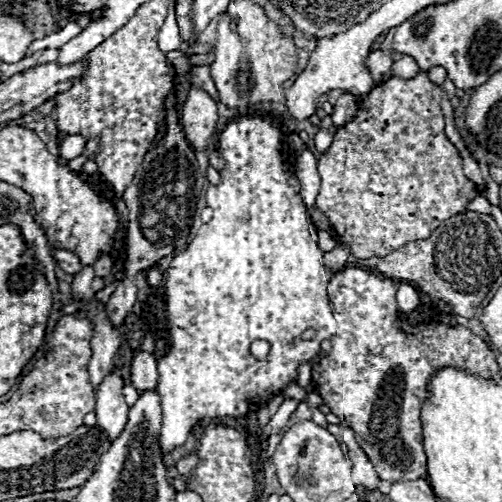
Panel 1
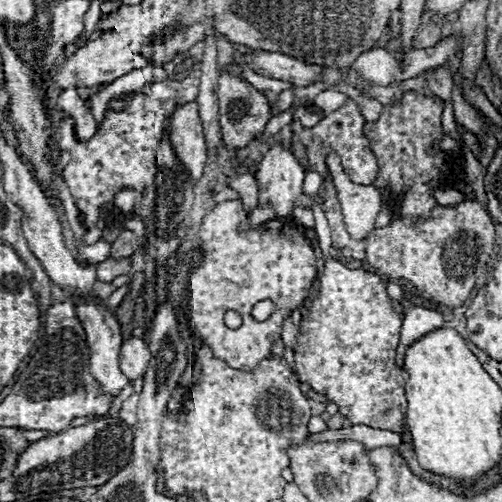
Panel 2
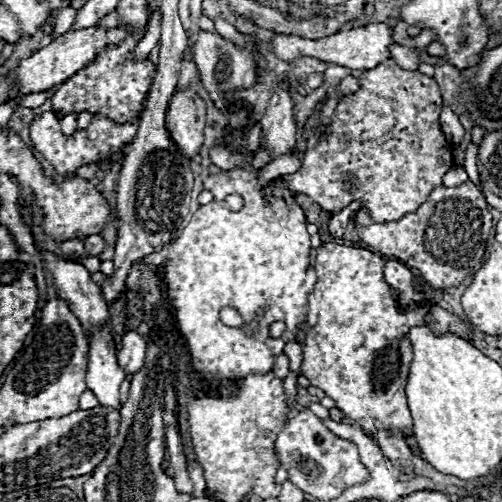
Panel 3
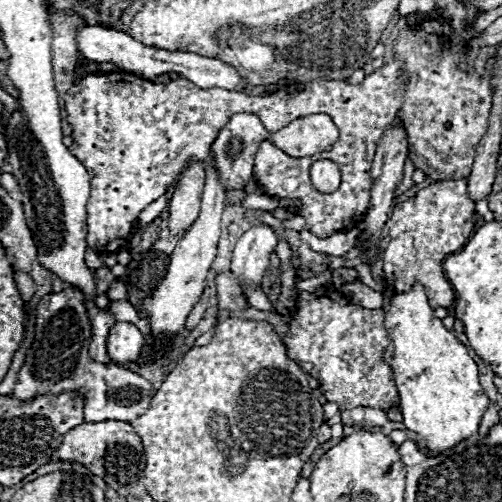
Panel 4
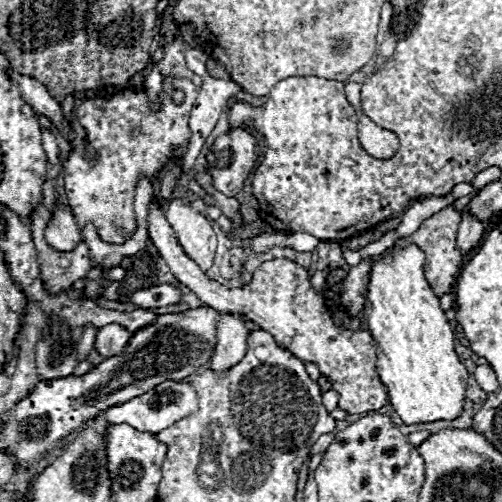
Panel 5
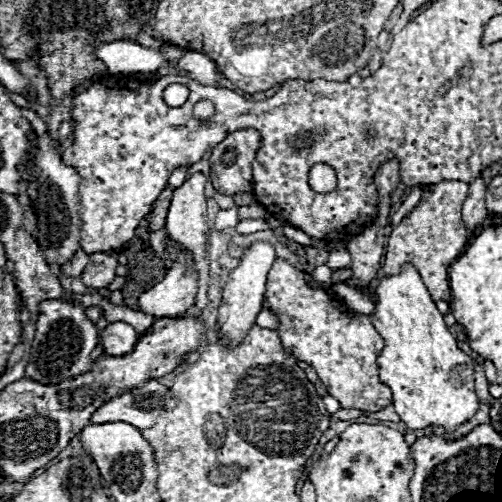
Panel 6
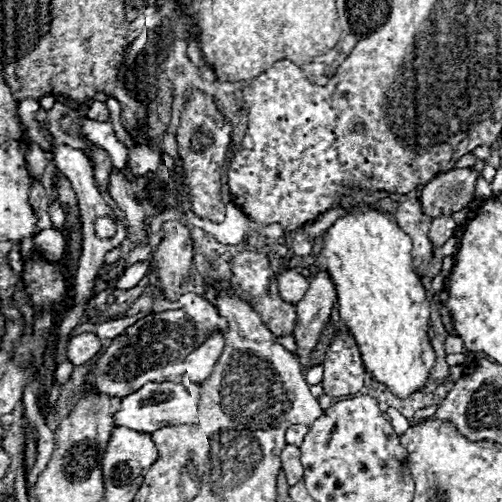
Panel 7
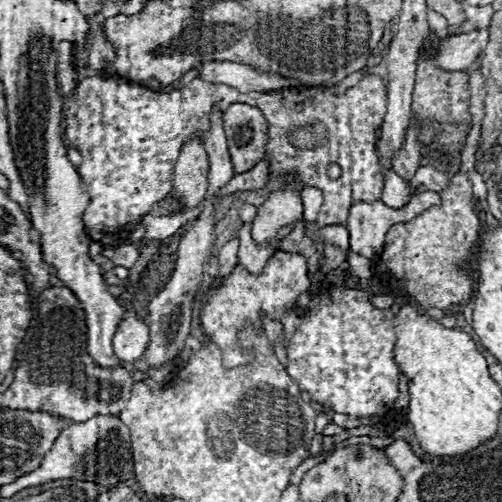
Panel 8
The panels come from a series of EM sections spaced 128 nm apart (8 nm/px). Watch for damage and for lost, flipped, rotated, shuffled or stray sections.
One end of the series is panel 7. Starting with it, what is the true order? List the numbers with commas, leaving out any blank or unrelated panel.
7, 5, 6, 4, 8, 2, 3, 1

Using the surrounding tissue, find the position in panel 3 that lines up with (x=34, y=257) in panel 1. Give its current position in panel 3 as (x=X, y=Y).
(x=24, y=248)

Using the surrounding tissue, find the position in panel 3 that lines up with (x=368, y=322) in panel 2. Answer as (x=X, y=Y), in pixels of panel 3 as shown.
(x=359, y=303)

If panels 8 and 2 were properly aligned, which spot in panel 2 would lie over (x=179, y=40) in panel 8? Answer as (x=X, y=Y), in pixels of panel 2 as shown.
(x=173, y=26)

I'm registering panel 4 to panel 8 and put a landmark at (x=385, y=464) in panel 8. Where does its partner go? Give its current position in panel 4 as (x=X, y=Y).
(x=383, y=467)

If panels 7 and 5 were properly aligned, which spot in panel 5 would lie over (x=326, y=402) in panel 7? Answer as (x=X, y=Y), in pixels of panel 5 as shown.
(x=345, y=418)

